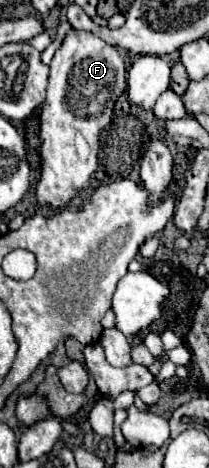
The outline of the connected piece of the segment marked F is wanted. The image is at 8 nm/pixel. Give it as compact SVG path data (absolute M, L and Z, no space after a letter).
M69 30L61 46L57 48L51 70L47 98L41 108L41 176L35 184L35 194L39 204L49 204L51 208L63 208L79 190L89 186L91 176L97 170L97 150L99 134L109 128L113 116L113 104L125 90L125 64L115 46L105 44L95 34L85 30Z

